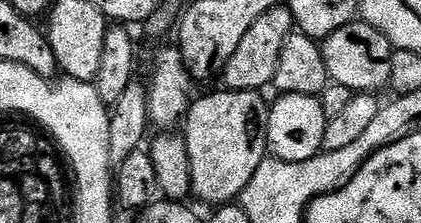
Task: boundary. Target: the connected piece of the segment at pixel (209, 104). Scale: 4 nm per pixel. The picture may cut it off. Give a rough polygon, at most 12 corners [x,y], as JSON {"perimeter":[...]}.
{"perimeter":[[222,91],[185,118],[191,191],[242,198],[268,156],[268,102]]}

